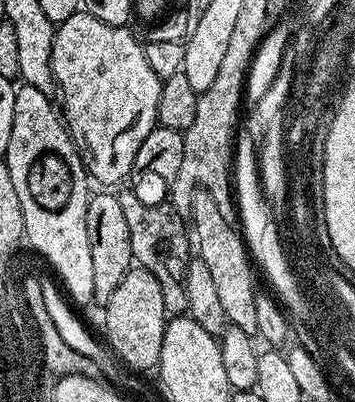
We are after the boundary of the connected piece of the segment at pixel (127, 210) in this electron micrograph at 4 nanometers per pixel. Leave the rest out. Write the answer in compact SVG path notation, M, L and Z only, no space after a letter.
M126 190L124 193L120 192L118 197L122 204L123 216L126 217L127 221L133 261L139 267L150 270L150 274L154 274L154 278L158 280L158 286L162 288L162 302L164 303L165 313L169 317L185 315L188 311L185 280L190 261L190 228L185 217L180 216L178 210L172 207L171 203L165 202L158 205L143 203L141 199L135 197L132 190Z

